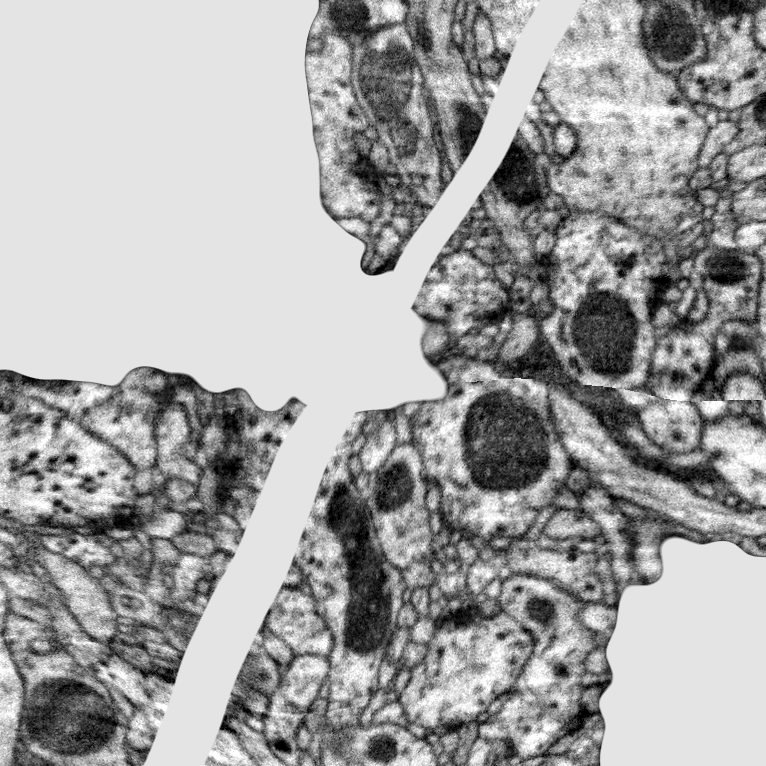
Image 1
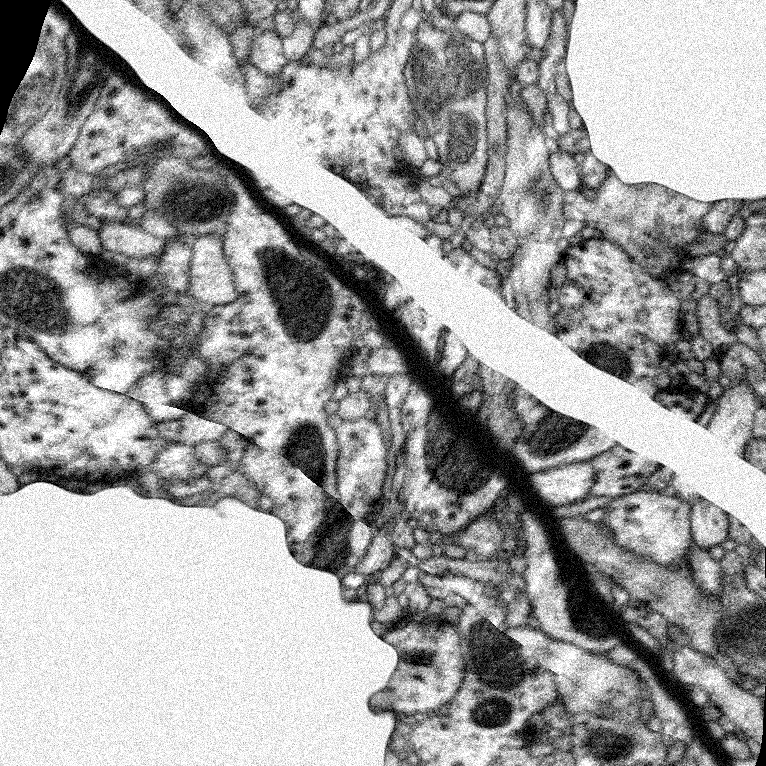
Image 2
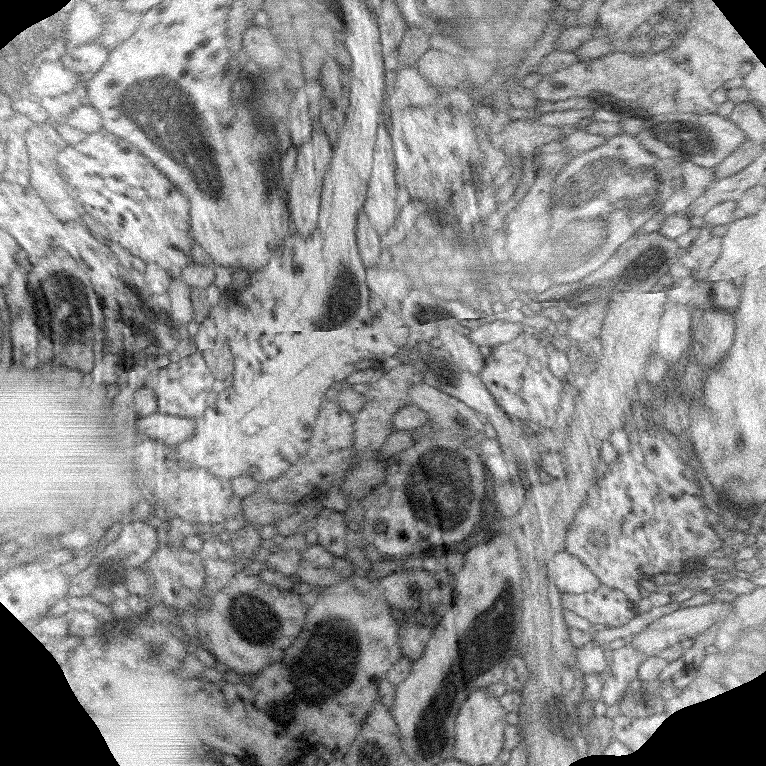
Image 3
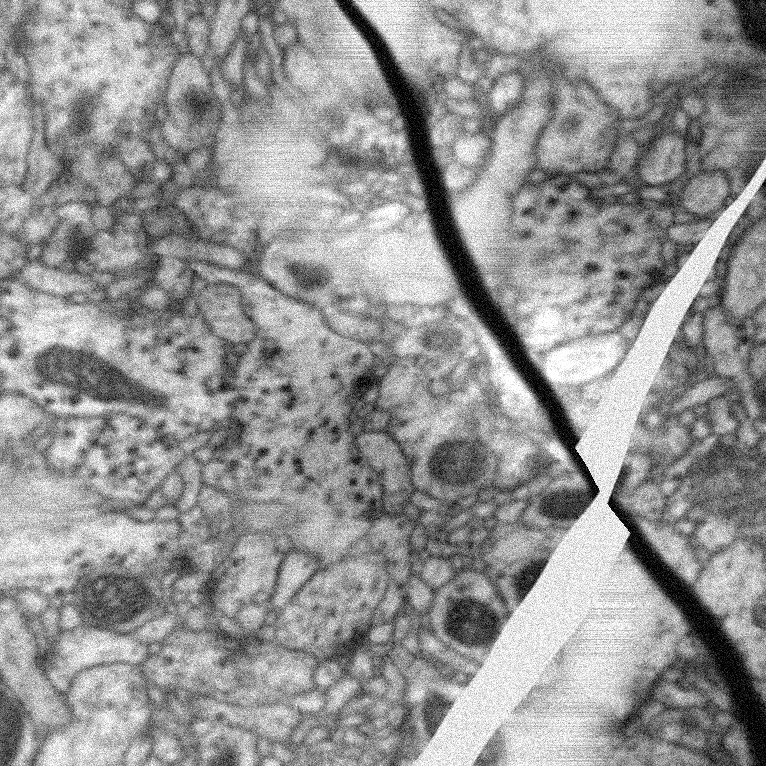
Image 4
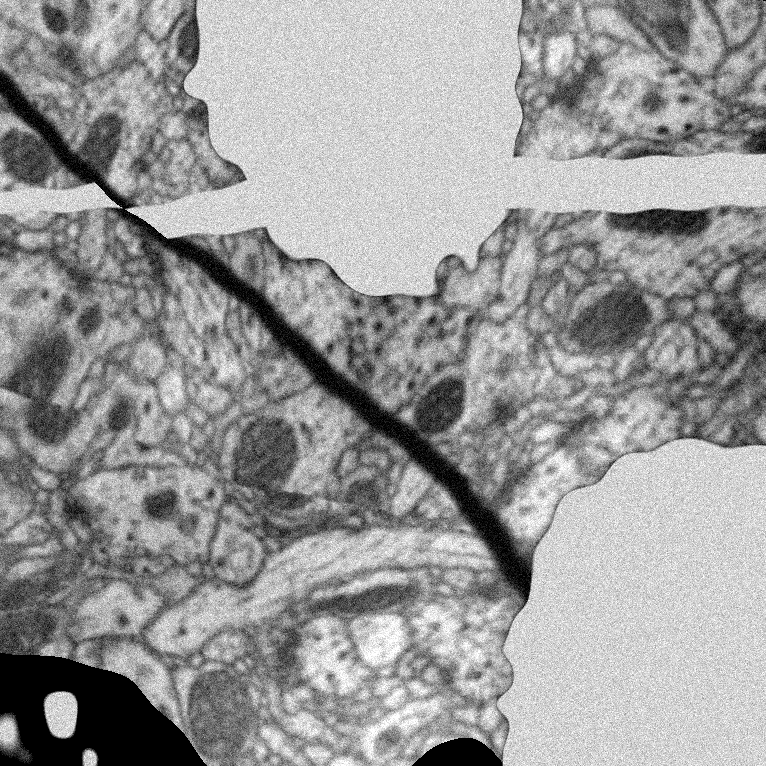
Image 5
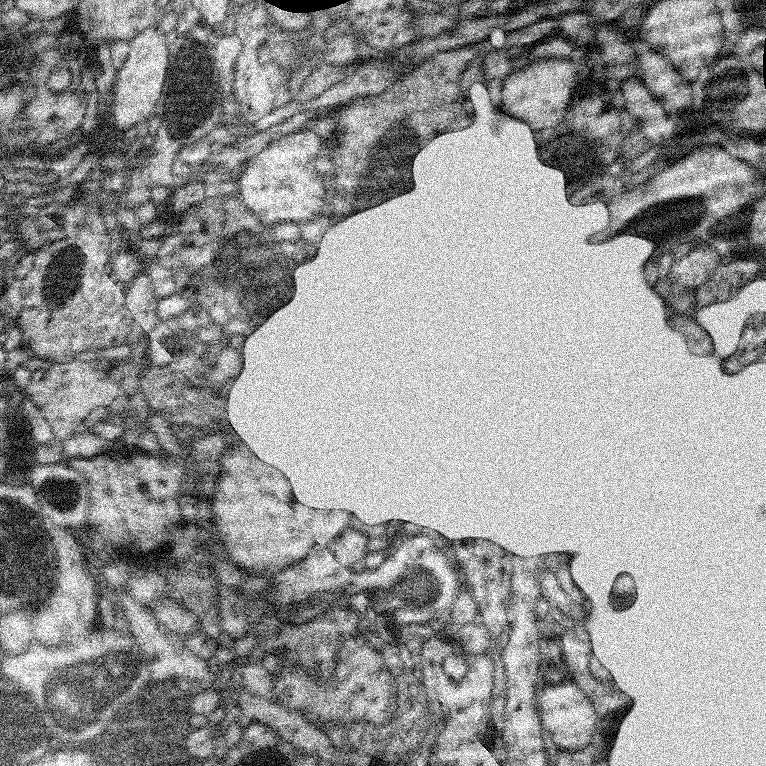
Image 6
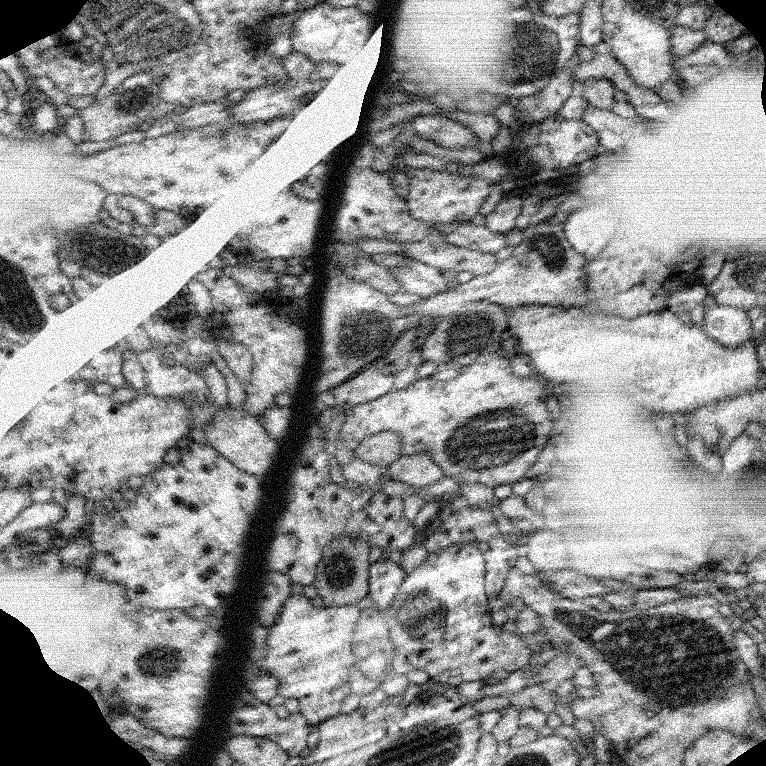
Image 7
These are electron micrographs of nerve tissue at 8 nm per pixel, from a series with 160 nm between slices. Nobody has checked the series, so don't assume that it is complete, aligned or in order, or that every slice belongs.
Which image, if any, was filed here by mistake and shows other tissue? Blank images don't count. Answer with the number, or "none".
6

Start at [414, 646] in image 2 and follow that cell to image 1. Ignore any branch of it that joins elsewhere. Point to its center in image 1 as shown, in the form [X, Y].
[466, 667]

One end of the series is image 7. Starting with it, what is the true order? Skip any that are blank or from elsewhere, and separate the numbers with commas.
7, 5, 4, 3, 2, 1

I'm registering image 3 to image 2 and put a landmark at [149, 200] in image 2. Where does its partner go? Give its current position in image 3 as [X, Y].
[306, 48]

